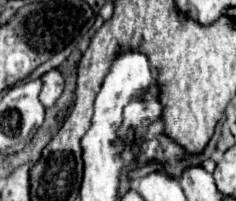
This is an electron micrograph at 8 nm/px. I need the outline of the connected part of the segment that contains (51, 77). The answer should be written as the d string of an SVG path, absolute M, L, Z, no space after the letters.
M48 70L48 72L44 72L44 74L42 74L40 102L42 102L44 106L52 106L52 104L58 100L62 88L64 88L64 78L62 78L62 74L60 74L58 70Z

